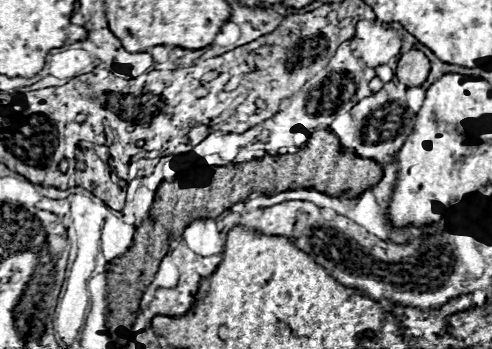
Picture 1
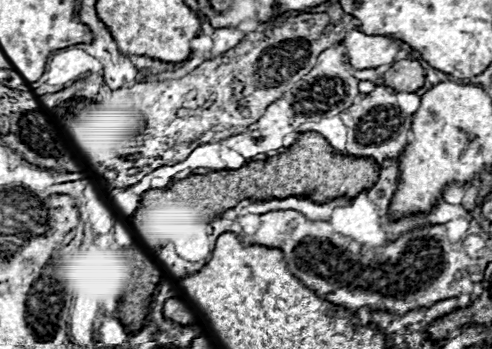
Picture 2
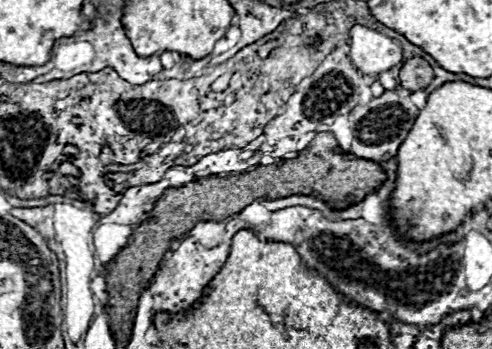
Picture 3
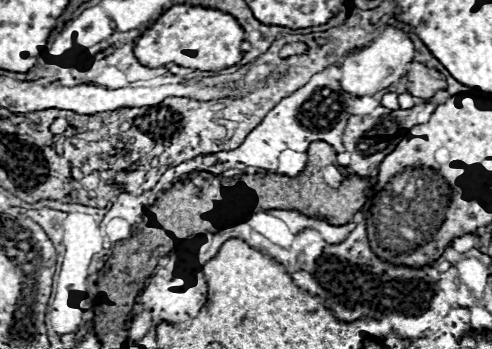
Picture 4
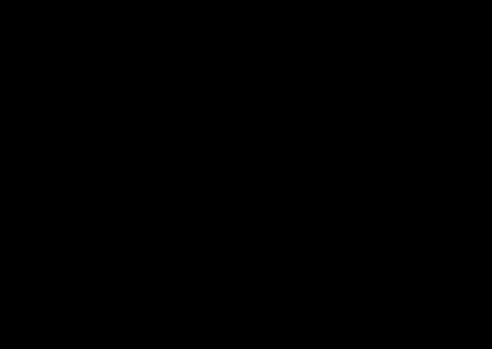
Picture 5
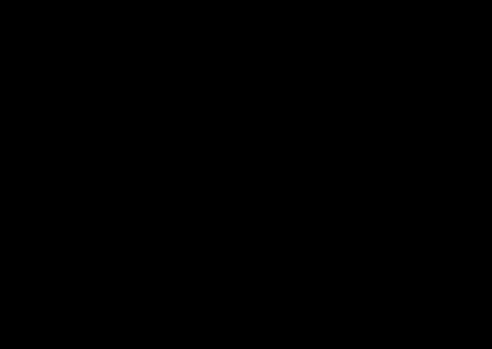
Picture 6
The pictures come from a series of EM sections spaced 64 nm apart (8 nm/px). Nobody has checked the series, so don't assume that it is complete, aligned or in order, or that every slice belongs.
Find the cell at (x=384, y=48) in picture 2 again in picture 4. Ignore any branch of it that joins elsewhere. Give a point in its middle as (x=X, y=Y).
(x=370, y=69)

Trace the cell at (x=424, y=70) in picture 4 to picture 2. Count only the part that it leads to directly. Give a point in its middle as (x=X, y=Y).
(x=407, y=75)

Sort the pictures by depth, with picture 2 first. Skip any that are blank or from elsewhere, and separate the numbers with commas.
2, 1, 3, 4

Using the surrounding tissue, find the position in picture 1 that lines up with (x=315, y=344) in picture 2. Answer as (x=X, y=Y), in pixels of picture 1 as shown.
(x=343, y=324)

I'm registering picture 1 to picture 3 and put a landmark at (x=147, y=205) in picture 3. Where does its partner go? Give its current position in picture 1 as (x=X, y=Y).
(x=145, y=203)

